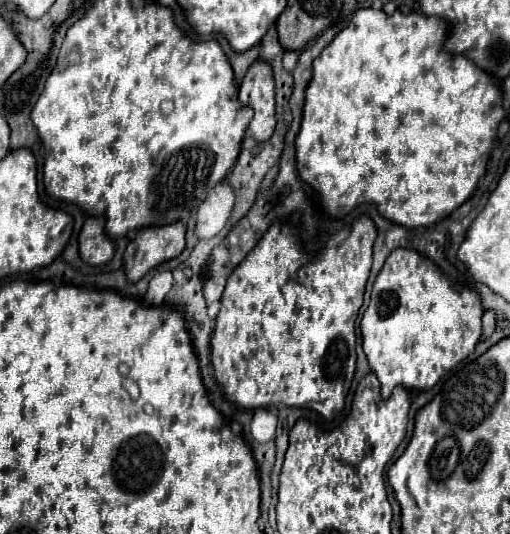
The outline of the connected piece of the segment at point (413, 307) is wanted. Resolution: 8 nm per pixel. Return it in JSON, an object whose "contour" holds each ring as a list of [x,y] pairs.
{"contour":[[[398,248],[398,250],[394,250],[394,252],[388,256],[382,272],[378,274],[378,278],[376,278],[376,282],[374,282],[374,286],[372,286],[372,300],[370,300],[368,310],[366,310],[364,316],[362,316],[362,330],[360,330],[360,332],[362,332],[362,348],[364,348],[364,354],[366,354],[366,358],[368,358],[368,364],[370,364],[372,372],[376,374],[376,378],[380,380],[382,400],[388,400],[390,394],[392,394],[392,390],[394,390],[396,386],[402,386],[402,388],[406,388],[406,390],[430,390],[448,370],[452,370],[460,360],[464,360],[466,356],[470,356],[470,354],[474,352],[474,346],[476,346],[478,340],[480,340],[480,334],[482,334],[482,322],[480,322],[480,320],[482,320],[482,314],[484,314],[484,310],[482,310],[482,304],[480,304],[480,296],[478,296],[478,292],[474,292],[470,286],[464,286],[464,284],[460,284],[460,282],[454,282],[454,280],[446,278],[430,260],[422,258],[416,250],[408,250],[408,248]]]}

